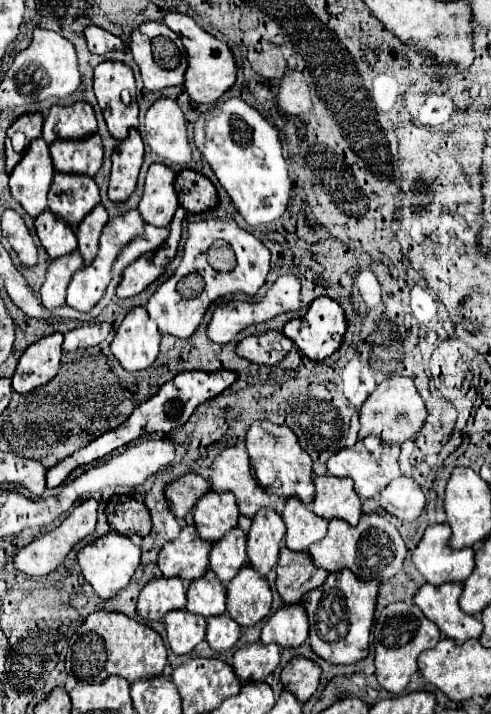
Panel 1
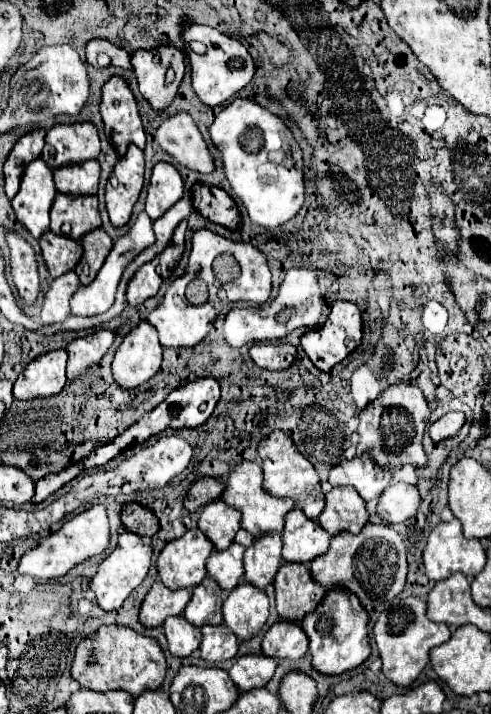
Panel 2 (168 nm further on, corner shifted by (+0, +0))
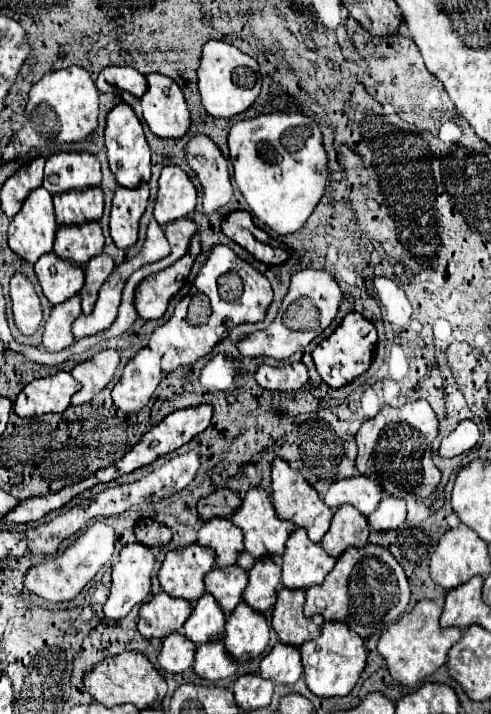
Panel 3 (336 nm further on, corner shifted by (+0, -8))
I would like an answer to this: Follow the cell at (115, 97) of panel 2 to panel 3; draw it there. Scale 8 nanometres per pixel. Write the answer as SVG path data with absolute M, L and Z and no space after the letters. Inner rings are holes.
M126 103L116 105L108 115L106 149L108 149L110 171L114 173L118 185L136 189L140 183L150 179L150 147L146 143L146 137L144 137L144 131L142 131L142 125L140 125L136 113Z

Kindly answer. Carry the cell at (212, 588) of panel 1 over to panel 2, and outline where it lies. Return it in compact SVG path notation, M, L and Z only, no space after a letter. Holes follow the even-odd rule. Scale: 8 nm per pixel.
M206 577L194 587L192 599L184 609L184 617L198 627L218 625L222 623L222 601L220 585L212 577Z

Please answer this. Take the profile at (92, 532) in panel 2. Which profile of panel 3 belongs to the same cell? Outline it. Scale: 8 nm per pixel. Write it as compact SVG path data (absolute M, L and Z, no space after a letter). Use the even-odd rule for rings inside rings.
M106 523L90 525L72 543L72 547L68 547L62 555L46 559L40 565L32 567L24 577L24 587L30 593L34 593L34 595L38 595L38 597L42 597L42 599L46 599L50 603L64 603L64 601L76 599L76 595L98 573L98 569L106 561L110 561L110 557L114 553L114 541L116 541L116 535L114 535L114 529L110 525L106 525Z

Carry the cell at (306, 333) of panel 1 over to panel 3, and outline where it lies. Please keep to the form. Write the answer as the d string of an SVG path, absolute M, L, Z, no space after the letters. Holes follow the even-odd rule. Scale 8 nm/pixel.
M348 313L342 319L340 327L328 339L324 339L312 353L316 369L318 369L320 377L324 379L324 383L334 389L340 389L340 387L352 383L364 371L368 371L372 357L374 357L376 341L378 341L376 327L368 319L364 319L360 313Z

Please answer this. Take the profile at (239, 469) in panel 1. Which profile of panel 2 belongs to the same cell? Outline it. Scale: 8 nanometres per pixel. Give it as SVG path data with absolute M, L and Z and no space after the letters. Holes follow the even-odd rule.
M242 461L228 473L222 501L236 507L242 513L242 529L252 533L254 537L260 537L262 533L282 531L284 517L294 507L294 501L274 497L262 489L262 469L260 469L258 461Z

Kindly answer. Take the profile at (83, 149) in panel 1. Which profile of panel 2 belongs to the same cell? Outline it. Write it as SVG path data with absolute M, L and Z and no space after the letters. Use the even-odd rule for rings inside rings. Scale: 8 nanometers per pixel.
M98 159L82 161L82 165L62 165L54 169L54 183L60 193L88 195L98 191L100 165Z

